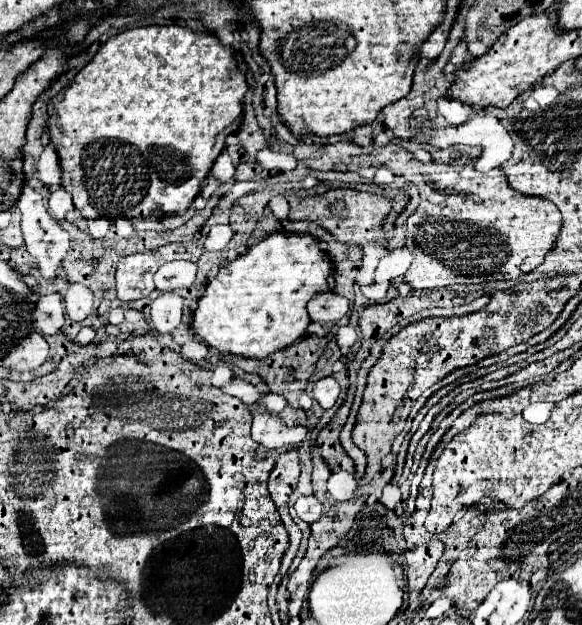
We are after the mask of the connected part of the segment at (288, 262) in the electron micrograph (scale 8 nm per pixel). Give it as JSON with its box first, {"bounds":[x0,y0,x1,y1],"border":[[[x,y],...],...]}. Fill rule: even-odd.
{"bounds":[193,232,331,358],"border":[[[273,232],[259,244],[249,248],[245,254],[241,254],[237,260],[223,266],[219,274],[207,284],[199,300],[199,306],[193,314],[195,334],[211,348],[245,358],[267,358],[277,350],[285,350],[285,346],[305,336],[307,326],[311,324],[307,302],[315,294],[329,290],[327,278],[331,276],[331,272],[331,260],[319,248],[319,240],[315,236]]]}

